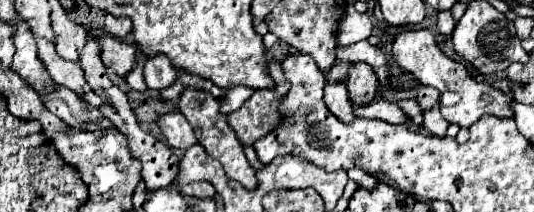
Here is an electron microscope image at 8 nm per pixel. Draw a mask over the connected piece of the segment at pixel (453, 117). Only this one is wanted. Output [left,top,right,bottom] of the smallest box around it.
[394,29,514,127]

